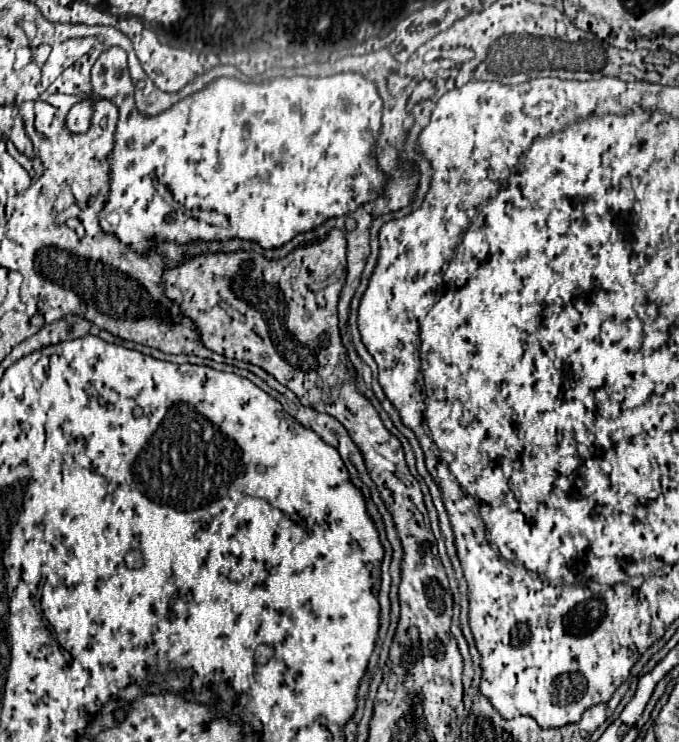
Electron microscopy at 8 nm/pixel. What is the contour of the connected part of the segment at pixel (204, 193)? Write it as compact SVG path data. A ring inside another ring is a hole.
M111 48L99 57L91 69L92 89L99 98L111 100L119 106L119 122L115 132L115 148L109 158L111 166L111 198L109 204L101 212L101 226L103 230L115 234L121 242L129 244L135 250L147 252L161 240L175 240L177 244L187 244L195 240L227 240L227 238L241 238L241 240L255 240L261 244L261 248L277 248L289 242L295 234L313 230L321 226L331 216L345 216L351 210L359 208L363 202L371 202L375 194L381 190L381 184L385 184L387 176L379 172L375 160L373 160L373 144L377 130L381 128L381 106L379 94L375 86L365 80L361 74L355 72L341 72L333 76L323 78L307 78L307 76L293 76L293 78L275 78L267 84L253 84L253 82L241 82L235 78L217 78L213 84L205 86L201 92L181 100L171 110L163 112L161 116L147 118L139 114L133 106L133 92L131 92L131 78L127 70L127 54L121 48ZM207 214L219 214L225 218L225 224L217 226L217 220L209 220Z

